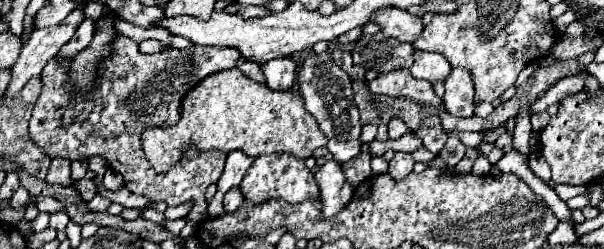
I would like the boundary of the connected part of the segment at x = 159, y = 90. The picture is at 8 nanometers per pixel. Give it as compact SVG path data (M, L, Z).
M116 35L112 53L102 61L100 69L96 69L98 83L90 91L74 91L72 83L68 81L70 61L56 61L54 57L42 71L44 87L30 119L30 137L52 159L62 157L74 161L94 155L104 157L108 167L126 179L126 187L132 193L144 195L150 201L164 201L168 205L194 201L188 219L200 221L206 213L204 193L222 175L226 153L218 149L204 153L200 149L188 147L182 161L176 163L176 167L172 167L166 175L160 175L148 163L140 141L144 129L176 125L184 93L188 93L188 89L198 85L204 77L236 67L240 57L242 55L238 49L208 45L192 45L190 49L164 49L162 53L144 55L138 51L136 41Z

